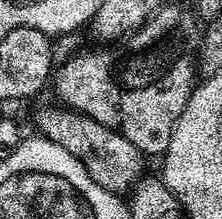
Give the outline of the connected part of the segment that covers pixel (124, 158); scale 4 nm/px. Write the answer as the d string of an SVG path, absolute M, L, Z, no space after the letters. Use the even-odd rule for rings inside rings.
M57 106L58 108L42 108L38 112L38 129L47 140L56 142L72 154L92 174L92 182L100 182L104 190L115 194L126 194L133 189L139 180L143 179L146 160L142 157L143 149L137 144L128 142L124 134L88 118L84 112L76 112L73 108Z

